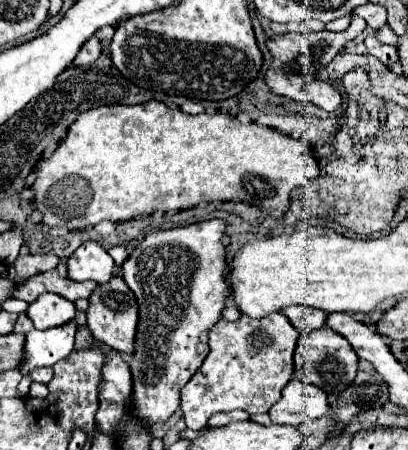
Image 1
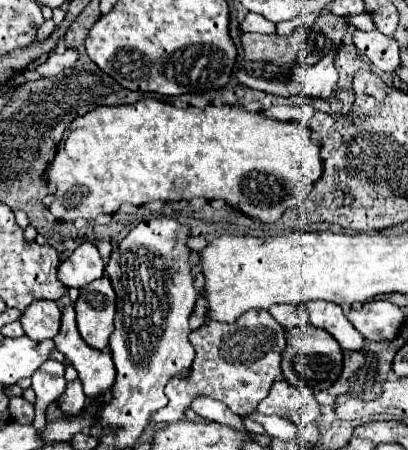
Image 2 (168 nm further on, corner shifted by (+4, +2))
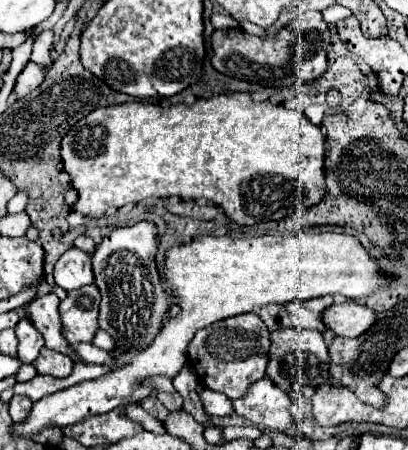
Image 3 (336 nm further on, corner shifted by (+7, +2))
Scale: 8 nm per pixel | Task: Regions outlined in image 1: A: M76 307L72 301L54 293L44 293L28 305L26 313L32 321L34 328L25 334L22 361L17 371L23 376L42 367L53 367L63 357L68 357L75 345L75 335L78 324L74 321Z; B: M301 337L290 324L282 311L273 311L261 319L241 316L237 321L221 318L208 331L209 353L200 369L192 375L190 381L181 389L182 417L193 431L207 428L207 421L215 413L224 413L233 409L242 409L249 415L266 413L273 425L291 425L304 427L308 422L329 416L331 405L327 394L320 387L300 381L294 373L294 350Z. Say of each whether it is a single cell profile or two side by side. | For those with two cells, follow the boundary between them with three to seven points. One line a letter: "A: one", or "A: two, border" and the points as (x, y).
A: two, border (73, 320), (45, 330), (34, 328)
B: two, border (294, 377), (281, 389), (279, 398), (267, 411), (268, 413)

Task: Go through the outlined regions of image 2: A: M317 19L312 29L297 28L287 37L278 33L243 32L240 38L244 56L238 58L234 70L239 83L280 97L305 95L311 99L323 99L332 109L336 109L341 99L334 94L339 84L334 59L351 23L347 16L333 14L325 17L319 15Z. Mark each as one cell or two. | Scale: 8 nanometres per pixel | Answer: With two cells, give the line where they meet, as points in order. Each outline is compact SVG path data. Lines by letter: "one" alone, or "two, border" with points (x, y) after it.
A: one

